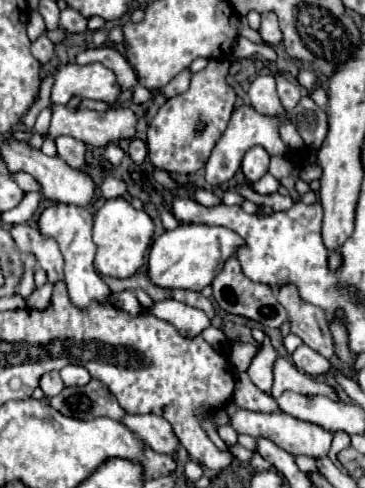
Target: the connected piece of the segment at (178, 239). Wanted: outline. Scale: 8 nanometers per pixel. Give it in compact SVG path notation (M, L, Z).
M183 225L173 231L165 231L149 249L149 279L153 285L165 289L201 291L211 285L213 277L221 271L223 261L233 255L241 243L241 237L225 227Z

